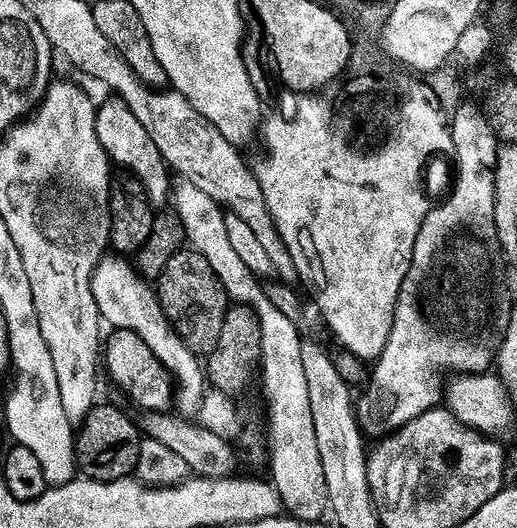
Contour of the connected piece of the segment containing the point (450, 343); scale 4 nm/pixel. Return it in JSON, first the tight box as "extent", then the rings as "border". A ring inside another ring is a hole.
{"extent":[358,309,492,436],"border":[[[415,309],[406,315],[395,313],[386,347],[373,366],[370,391],[358,406],[358,422],[368,433],[378,436],[398,430],[425,410],[435,409],[443,399],[447,375],[485,375],[492,366],[492,346],[486,340],[471,345],[468,341],[453,341],[449,333],[435,333],[428,324],[422,326],[420,313]]]}

